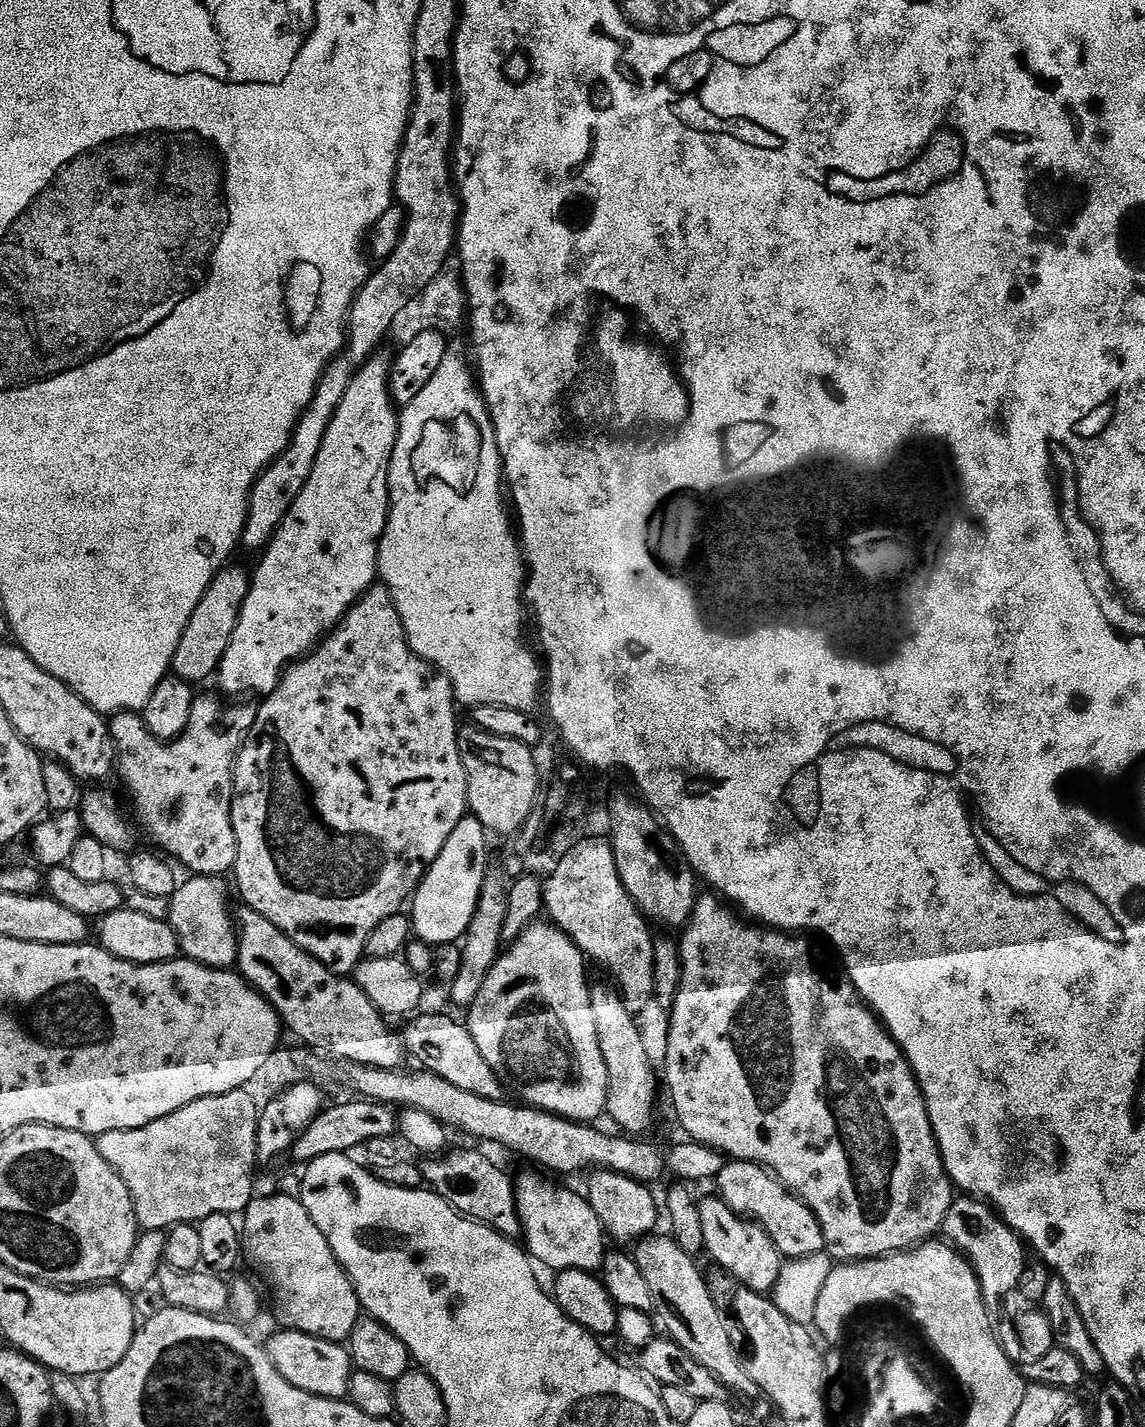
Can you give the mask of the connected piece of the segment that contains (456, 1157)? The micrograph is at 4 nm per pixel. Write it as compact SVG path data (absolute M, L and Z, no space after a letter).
M451 1152L439 1158L428 1158L423 1161L425 1185L431 1191L437 1192L461 1216L486 1224L503 1236L519 1237L522 1229L520 1215L516 1212L513 1177L508 1177L494 1161L487 1160L480 1152Z

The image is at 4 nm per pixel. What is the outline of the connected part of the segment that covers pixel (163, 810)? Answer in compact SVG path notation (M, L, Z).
M202 694L197 695L195 697L195 700L193 702L193 709L190 710L190 720L189 724L186 726L185 730L179 737L177 737L176 740L173 740L171 742L165 742L162 740L157 740L154 734L148 732L147 726L144 724L144 717L143 715L137 714L135 712L117 712L115 715L111 717L110 720L110 731L112 733L112 741L116 744L116 766L118 769L118 780L120 776L120 780L122 783L124 783L124 788L126 791L128 791L128 796L130 799L132 799L132 804L134 807L136 807L136 816L138 819L141 820L142 823L144 823L144 828L146 831L148 831L148 836L150 839L153 840L155 847L159 849L161 853L167 854L173 861L181 860L182 863L185 864L186 867L189 868L189 873L195 874L197 876L211 876L213 878L220 878L223 877L223 872L231 873L233 869L236 867L236 835L234 834L234 826L232 825L232 781L234 779L234 773L236 771L236 758L240 755L240 745L244 742L244 737L250 727L250 720L249 717L244 716L224 716L224 704L225 701L223 699L215 700L212 696L202 696Z

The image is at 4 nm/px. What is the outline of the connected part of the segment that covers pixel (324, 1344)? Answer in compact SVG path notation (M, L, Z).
M280 1330L277 1336L269 1338L268 1344L266 1340L266 1351L278 1374L282 1374L282 1378L286 1378L286 1382L298 1390L306 1390L327 1400L343 1400L347 1397L354 1365L343 1343L307 1336L305 1332Z

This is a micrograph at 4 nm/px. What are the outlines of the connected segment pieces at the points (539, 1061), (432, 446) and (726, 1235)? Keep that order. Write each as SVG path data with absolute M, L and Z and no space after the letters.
M537 922L529 926L518 939L507 945L496 958L496 964L490 970L486 982L482 982L482 990L478 990L478 998L474 998L472 1007L467 1009L466 1023L474 1042L478 1042L478 1050L482 1050L482 1058L490 1066L505 1089L513 1092L517 1101L523 1102L529 1108L560 1116L563 1120L577 1122L596 1122L599 1116L605 1115L608 1107L608 1075L606 1062L602 1062L602 1050L598 1046L598 1030L594 1030L594 1014L592 1013L592 988L588 984L588 976L584 973L586 957L576 944L561 928L551 922Z
M450 354L438 366L438 374L426 382L426 390L414 398L414 402L403 405L399 413L400 430L396 445L392 451L392 461L388 467L388 521L386 530L380 539L378 550L378 580L388 589L390 598L402 618L402 626L406 630L406 638L410 650L418 654L420 660L432 665L437 672L442 673L456 692L457 705L466 706L471 710L478 706L506 706L510 710L531 713L536 703L541 703L542 689L546 684L546 668L541 657L528 645L524 637L524 620L526 624L526 601L524 586L526 583L526 565L524 554L520 547L517 529L506 503L506 488L504 482L504 463L498 450L498 438L494 430L492 415L488 413L488 405L478 387L477 377L470 367L469 361L456 354Z
M719 1198L701 1199L699 1209L707 1255L712 1255L716 1259L713 1261L719 1267L732 1275L735 1280L740 1280L750 1290L761 1294L771 1293L780 1277L782 1257L774 1242L766 1234L766 1230L743 1216L737 1216L736 1212L730 1210L730 1206L726 1206Z

